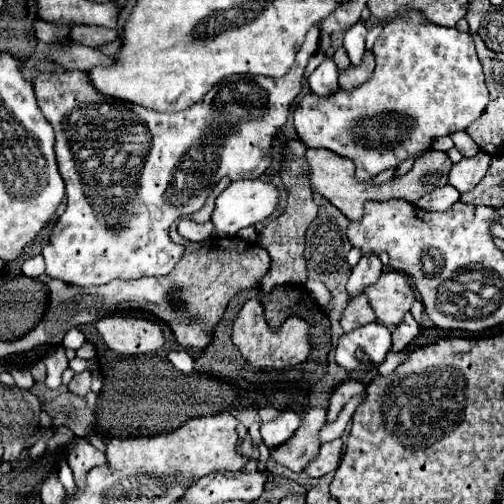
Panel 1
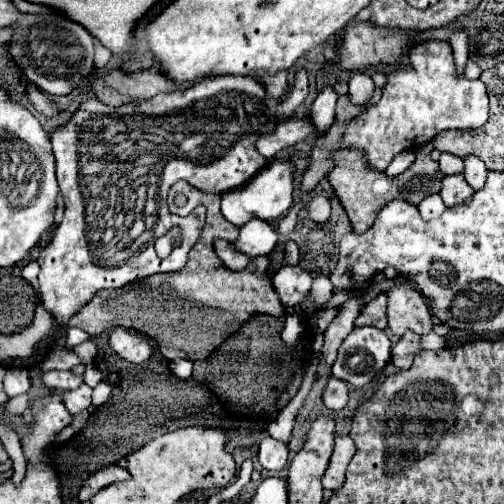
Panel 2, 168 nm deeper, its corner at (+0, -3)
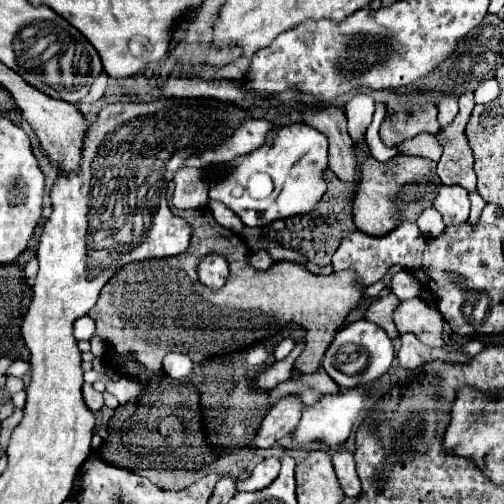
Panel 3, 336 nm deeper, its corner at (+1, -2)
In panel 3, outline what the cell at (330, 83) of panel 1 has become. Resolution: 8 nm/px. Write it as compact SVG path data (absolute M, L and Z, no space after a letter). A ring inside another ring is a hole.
M285 125L277 127L267 135L267 141L257 151L233 159L227 163L225 175L215 179L209 189L209 199L227 205L247 227L265 227L275 219L285 219L293 215L311 213L317 207L317 201L327 191L321 171L328 168L328 139L311 125Z

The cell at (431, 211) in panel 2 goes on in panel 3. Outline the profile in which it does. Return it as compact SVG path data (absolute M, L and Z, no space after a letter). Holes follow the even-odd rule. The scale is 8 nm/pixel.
M427 207L417 219L417 227L421 229L421 233L425 237L437 237L445 229L445 223L443 223L443 219L439 219L439 215L433 211L433 207Z

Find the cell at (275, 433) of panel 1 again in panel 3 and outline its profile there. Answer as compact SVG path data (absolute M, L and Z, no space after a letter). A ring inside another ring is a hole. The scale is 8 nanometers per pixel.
M267 457L265 461L261 461L253 469L251 477L245 483L241 483L241 481L237 483L237 489L239 491L259 491L259 489L265 489L279 475L279 467L281 467L281 463L279 463L277 457Z

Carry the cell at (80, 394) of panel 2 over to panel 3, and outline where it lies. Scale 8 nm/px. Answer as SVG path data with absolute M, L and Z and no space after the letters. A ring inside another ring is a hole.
M89 383L83 385L83 401L85 401L85 405L87 405L93 413L97 413L97 411L103 407L103 395L97 393Z

